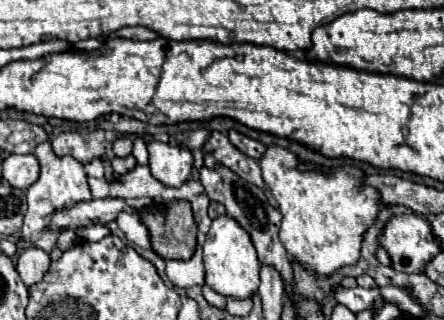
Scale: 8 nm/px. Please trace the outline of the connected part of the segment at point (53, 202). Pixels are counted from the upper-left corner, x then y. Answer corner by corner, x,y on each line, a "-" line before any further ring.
41,143
35,149
35,157
41,163
41,175
27,189
27,203
29,203
29,207
27,207
27,213
25,213
25,223
21,227
19,241
29,241
29,237
35,231
45,229
51,223
51,217
57,211
69,209
69,207
81,203
81,201
91,201
91,191
89,191
89,185
87,185
87,175
83,171
83,165
77,159
73,159
69,155
57,157
53,153
53,149
51,149
51,143

